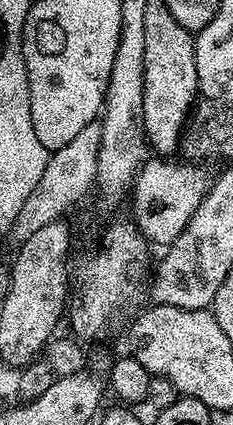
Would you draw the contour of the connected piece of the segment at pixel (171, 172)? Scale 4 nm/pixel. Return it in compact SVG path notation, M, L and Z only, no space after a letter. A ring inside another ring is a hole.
M149 158L144 161L136 179L132 181L130 189L130 201L132 200L131 219L134 221L136 229L143 234L144 239L153 245L167 246L186 230L186 222L194 216L194 210L202 206L202 198L206 198L208 189L211 188L213 177L208 176L208 172L200 164L175 164L172 158Z

